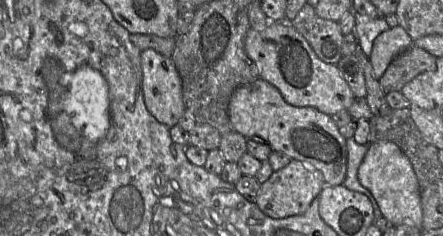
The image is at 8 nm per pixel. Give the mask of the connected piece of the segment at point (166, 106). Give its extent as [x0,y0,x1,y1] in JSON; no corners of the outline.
[141,49,186,127]

